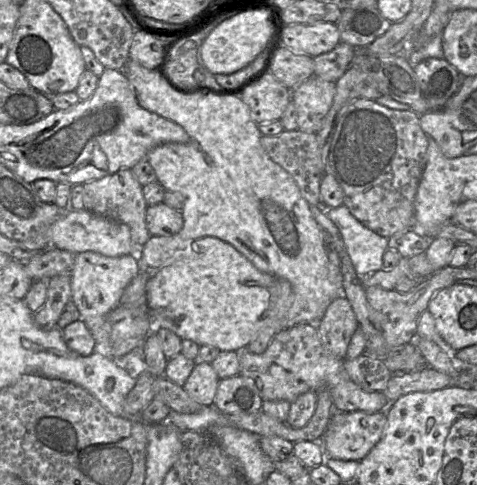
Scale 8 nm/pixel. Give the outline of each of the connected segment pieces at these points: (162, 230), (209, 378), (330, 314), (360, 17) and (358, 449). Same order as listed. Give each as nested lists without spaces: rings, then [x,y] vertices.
[[[161,202],[147,207],[145,222],[151,236],[173,236],[182,229],[183,216],[181,211]]]
[[[196,362],[183,389],[202,406],[214,406],[219,381],[220,379],[210,363]]]
[[[336,298],[328,306],[316,327],[325,349],[334,356],[345,359],[351,337],[359,327],[347,298]]]
[[[363,6],[341,10],[336,26],[342,42],[364,48],[385,34],[391,22],[381,15],[377,6]]]
[[[386,411],[334,412],[318,443],[326,457],[360,462],[381,439],[386,423]]]

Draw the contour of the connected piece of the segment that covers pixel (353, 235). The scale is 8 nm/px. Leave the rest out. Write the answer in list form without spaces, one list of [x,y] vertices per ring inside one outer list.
[[[344,204],[324,210],[337,226],[357,275],[367,276],[381,270],[389,238],[364,226]]]

